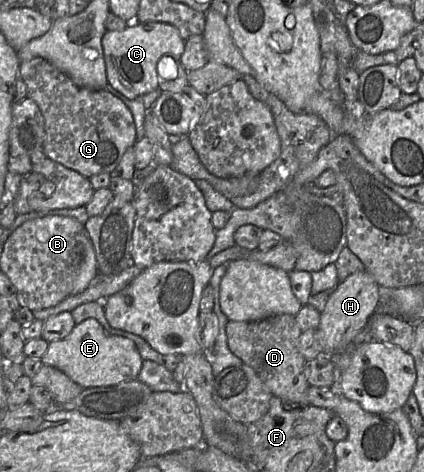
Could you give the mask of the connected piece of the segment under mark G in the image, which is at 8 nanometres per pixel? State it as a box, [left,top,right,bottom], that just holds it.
[18,57,136,178]

